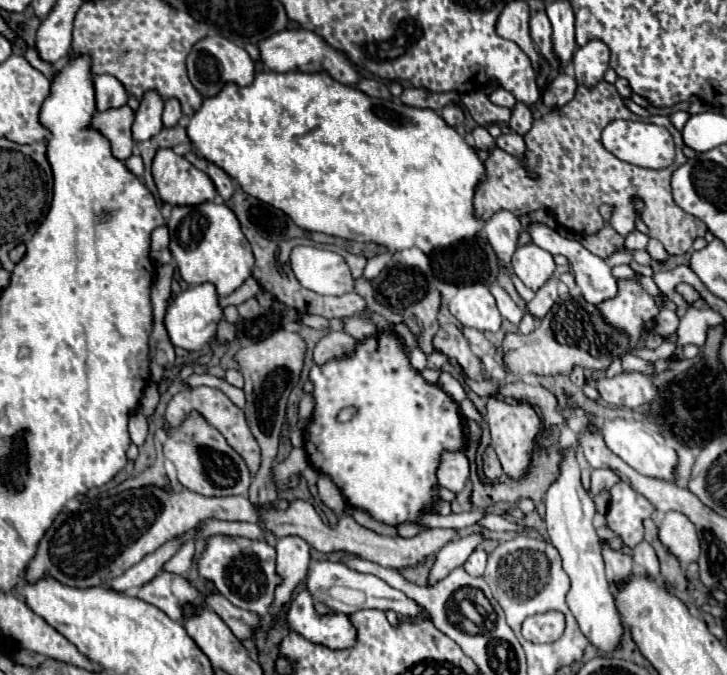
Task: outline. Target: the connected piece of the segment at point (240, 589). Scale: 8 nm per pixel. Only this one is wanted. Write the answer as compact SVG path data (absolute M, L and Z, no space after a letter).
M211 536L207 548L199 558L199 576L217 586L219 594L231 604L253 610L259 616L267 616L275 598L275 588L281 584L281 576L275 570L275 548L263 540Z

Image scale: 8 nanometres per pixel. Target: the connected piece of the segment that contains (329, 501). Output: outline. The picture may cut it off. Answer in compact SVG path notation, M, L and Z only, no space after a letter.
M319 474L317 490L321 502L325 502L325 506L331 508L335 514L341 514L345 510L345 498L341 498L341 492L337 490L337 486L333 486L333 482L329 482L329 478L325 478L325 474Z

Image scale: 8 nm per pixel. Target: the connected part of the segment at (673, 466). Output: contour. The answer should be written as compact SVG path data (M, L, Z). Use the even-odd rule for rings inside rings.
M613 418L605 420L601 426L601 434L605 438L605 444L609 450L613 450L621 460L625 460L633 470L637 470L643 476L649 478L659 478L673 482L675 480L675 470L677 470L677 452L665 442L665 438L651 430L647 424L637 422L637 420L623 420L623 418Z

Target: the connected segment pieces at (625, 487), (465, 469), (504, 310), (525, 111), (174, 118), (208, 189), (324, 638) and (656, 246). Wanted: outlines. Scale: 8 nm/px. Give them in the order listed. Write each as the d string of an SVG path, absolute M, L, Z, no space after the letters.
M619 482L611 488L611 502L605 514L607 528L615 532L623 544L637 546L643 542L643 520L653 514L647 498L641 498L629 484Z
M445 454L441 458L441 470L437 474L439 486L459 494L469 482L469 460L465 454Z
M493 284L489 290L491 290L491 294L493 294L495 300L497 300L497 308L499 308L501 316L507 318L513 326L519 326L519 322L521 322L521 318L523 318L523 310L509 298L509 294L507 294L499 284Z
M519 102L513 108L513 116L511 116L511 122L509 122L511 130L525 136L529 132L529 128L531 128L531 122L533 122L533 116L531 116L529 106L521 106L521 102Z
M175 98L167 100L167 102L165 102L165 110L163 110L163 126L165 126L165 128L175 126L181 116L183 116L183 114L181 114L181 104L179 104Z
M159 150L151 172L161 200L173 206L195 206L217 198L213 180L173 150Z
M295 594L285 612L287 628L313 644L331 650L347 650L357 644L357 628L351 624L349 614L333 612L319 616L311 594Z
M650 238L649 244L647 244L647 252L657 260L657 262L667 262L667 252L665 252L665 248L661 246L661 242L657 242L655 238Z

